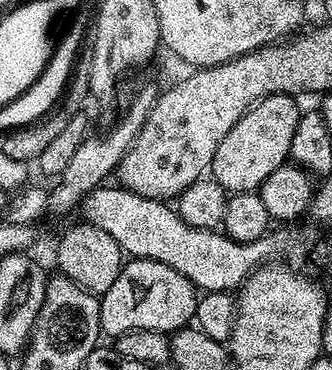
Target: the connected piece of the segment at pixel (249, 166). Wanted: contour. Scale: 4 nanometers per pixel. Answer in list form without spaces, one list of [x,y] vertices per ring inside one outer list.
[[[266,96],[264,100],[259,100],[253,107],[242,116],[221,138],[221,146],[217,146],[217,154],[213,154],[210,175],[222,186],[229,194],[236,192],[253,192],[256,191],[277,170],[282,164],[288,163],[293,146],[293,134],[297,134],[297,122],[301,115],[301,108],[298,108],[296,97],[294,96]]]

